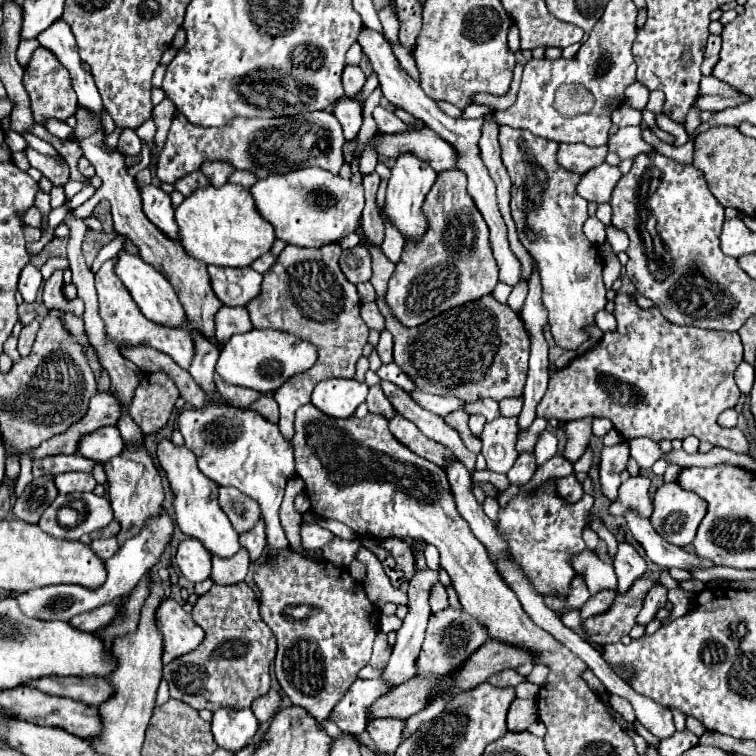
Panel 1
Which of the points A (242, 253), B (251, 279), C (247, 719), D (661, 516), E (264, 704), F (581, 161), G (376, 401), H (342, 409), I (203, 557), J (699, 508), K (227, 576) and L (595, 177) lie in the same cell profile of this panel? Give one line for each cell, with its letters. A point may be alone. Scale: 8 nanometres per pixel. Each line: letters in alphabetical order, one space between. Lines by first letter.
A
B
C
D J
E
F
G
H
I
K
L

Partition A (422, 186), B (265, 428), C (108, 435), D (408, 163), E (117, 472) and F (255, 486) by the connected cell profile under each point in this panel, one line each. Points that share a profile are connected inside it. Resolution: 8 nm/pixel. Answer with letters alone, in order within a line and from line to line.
A D
B F
C
E

